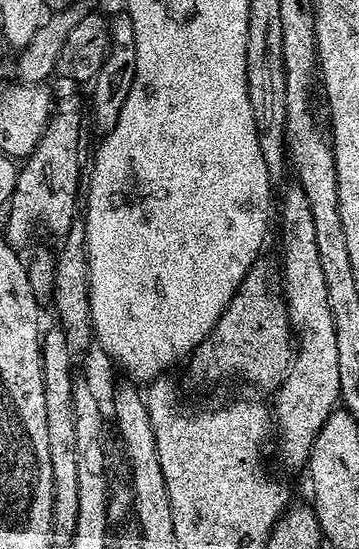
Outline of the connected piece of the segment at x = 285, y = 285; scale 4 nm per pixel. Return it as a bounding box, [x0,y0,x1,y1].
[272,182,340,468]

